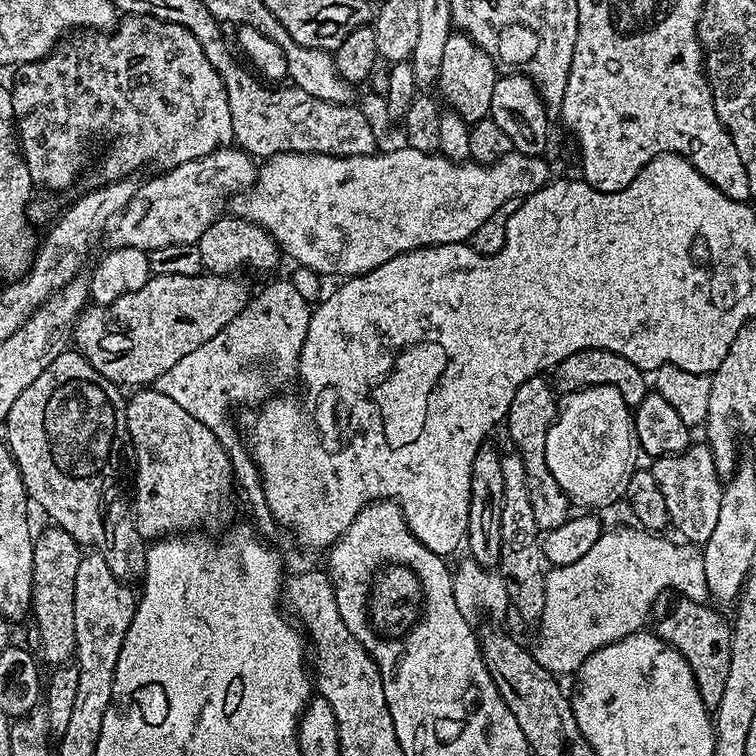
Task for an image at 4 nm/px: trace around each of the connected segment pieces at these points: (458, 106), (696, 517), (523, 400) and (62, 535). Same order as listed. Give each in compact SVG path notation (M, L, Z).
M453 31L452 37L446 42L442 66L438 70L438 89L444 95L443 103L470 126L477 124L480 120L489 119L490 98L494 98L497 83L498 65L490 53L463 31Z
M689 443L688 449L673 456L662 456L651 465L651 472L666 497L666 510L671 527L681 532L683 539L693 546L703 546L717 525L719 506L725 485L714 466L707 443Z
M540 374L531 376L529 380L522 382L522 386L518 386L514 394L514 402L510 402L506 425L508 424L508 436L512 439L511 447L526 466L526 490L530 494L530 506L534 509L534 522L538 522L542 530L547 530L562 526L562 522L568 520L570 501L562 486L558 486L554 474L550 474L550 466L546 466L546 434L552 423L556 421L558 392L542 377L543 375Z
M48 526L45 532L35 533L32 549L32 607L31 619L36 619L36 636L40 639L40 652L48 666L69 663L76 655L74 638L74 578L78 575L78 562L82 555L77 544L66 530Z

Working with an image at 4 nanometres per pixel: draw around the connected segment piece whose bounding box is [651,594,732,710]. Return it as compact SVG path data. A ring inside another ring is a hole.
M661 594L652 605L651 615L660 616L660 621L654 625L656 635L674 646L682 658L686 658L702 694L702 702L709 710L715 710L726 686L726 674L731 660L732 629L727 619L724 621L714 609L706 605L679 594Z

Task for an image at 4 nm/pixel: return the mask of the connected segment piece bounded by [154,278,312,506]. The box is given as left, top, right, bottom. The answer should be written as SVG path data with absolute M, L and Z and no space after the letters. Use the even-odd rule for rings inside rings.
M290 278L266 285L249 299L234 321L228 323L197 349L190 351L174 366L160 375L155 387L168 398L174 398L182 410L202 421L233 461L233 479L242 488L245 502L254 506L262 500L260 472L248 446L230 421L234 404L258 406L283 391L299 375L301 348L312 317L309 300L295 289Z

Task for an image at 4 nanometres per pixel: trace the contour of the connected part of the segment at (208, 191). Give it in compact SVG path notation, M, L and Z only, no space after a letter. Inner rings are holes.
M239 146L219 148L217 152L211 152L197 160L182 162L161 171L164 172L161 176L146 181L144 185L141 183L130 198L130 202L120 211L120 215L111 221L106 232L107 247L137 248L150 253L158 250L158 246L170 246L177 242L198 243L204 231L215 220L220 219L233 195L251 188L252 183L256 181L257 171L257 161Z

